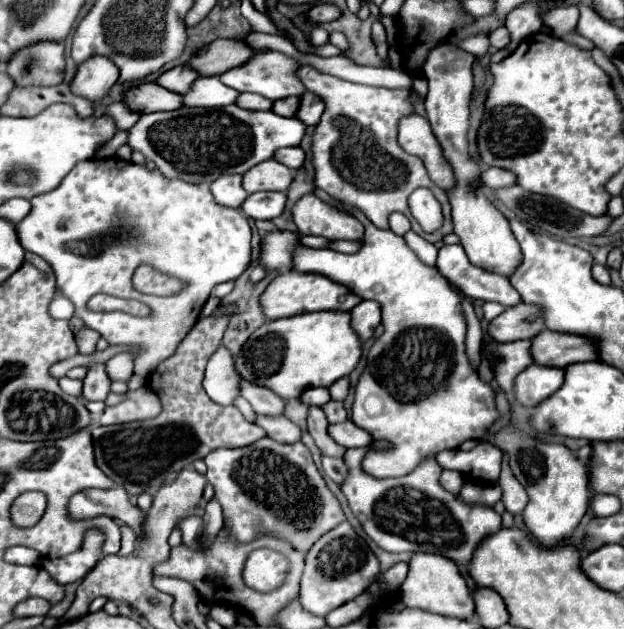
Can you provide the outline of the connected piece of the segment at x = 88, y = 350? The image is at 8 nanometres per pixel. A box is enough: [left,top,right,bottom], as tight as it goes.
[76,327,100,355]

